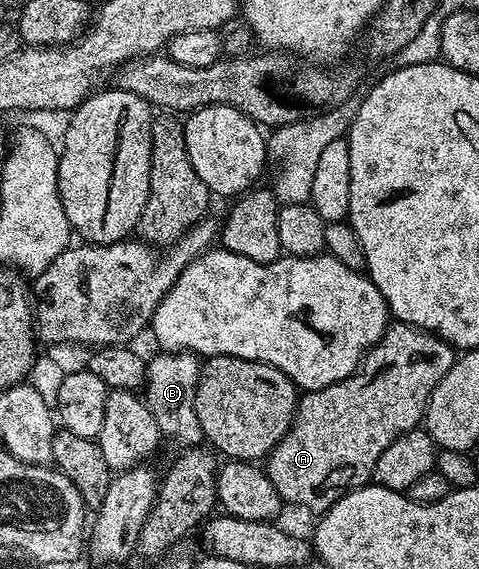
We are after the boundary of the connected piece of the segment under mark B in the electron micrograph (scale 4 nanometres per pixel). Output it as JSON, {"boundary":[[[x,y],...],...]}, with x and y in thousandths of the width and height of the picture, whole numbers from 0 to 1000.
{"boundary":[[[332,620],[305,643],[303,707],[317,724],[326,750],[342,770],[361,772],[376,787],[409,787],[426,777],[422,747],[411,722],[413,670],[420,664],[422,636],[409,622]]]}

